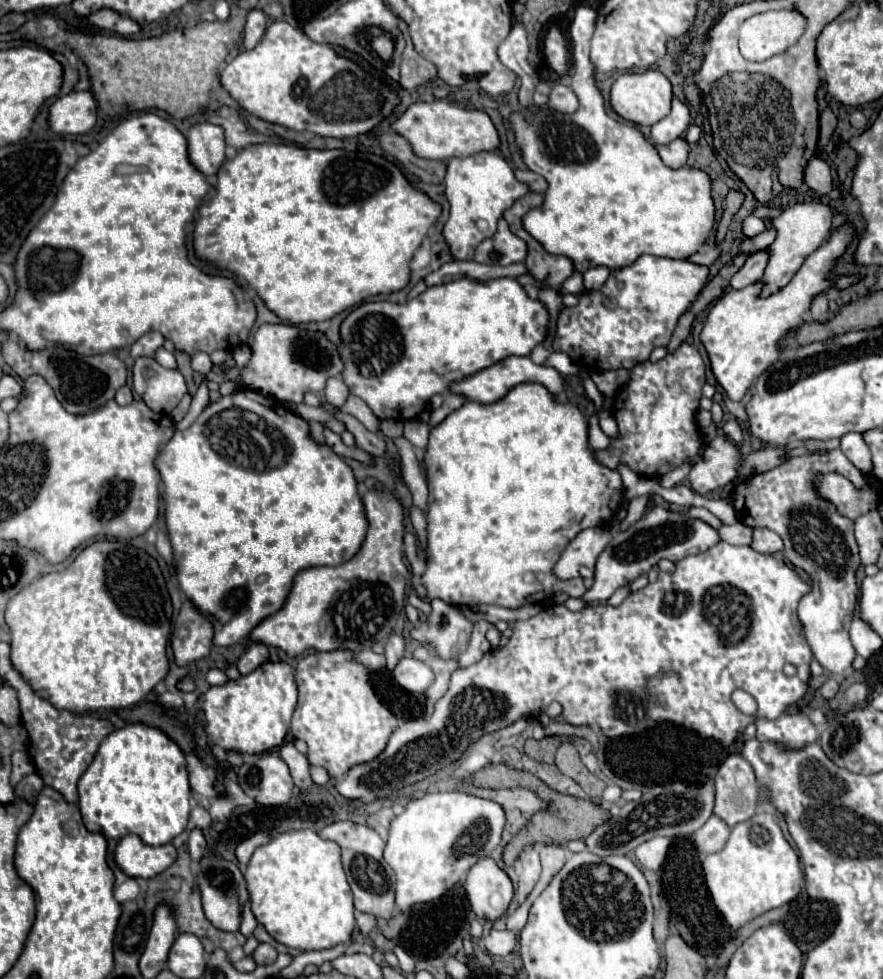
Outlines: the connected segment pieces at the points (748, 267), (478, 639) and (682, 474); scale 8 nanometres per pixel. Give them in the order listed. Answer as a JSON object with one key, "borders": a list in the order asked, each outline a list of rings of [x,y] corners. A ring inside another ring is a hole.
{"borders":[[[[767,248],[751,254],[745,260],[743,268],[731,278],[731,288],[739,290],[739,288],[745,288],[745,286],[761,280],[763,278],[763,270],[767,268],[767,262],[769,262],[769,250]]],[[[479,620],[479,622],[473,626],[471,640],[469,640],[469,648],[459,656],[459,666],[461,666],[461,668],[479,662],[479,660],[491,650],[489,640],[485,638],[485,632],[489,630],[489,626],[491,626],[491,624],[485,622],[485,620]]],[[[685,462],[683,466],[680,466],[679,468],[663,475],[659,479],[659,484],[664,488],[671,488],[677,484],[680,484],[682,481],[687,479],[690,470],[691,466],[689,462]]]]}

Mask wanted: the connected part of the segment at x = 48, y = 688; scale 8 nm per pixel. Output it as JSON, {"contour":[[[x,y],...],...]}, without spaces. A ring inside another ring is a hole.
{"contour":[[[99,540],[87,546],[65,570],[41,576],[11,598],[5,612],[11,628],[11,660],[33,690],[59,710],[127,708],[141,702],[169,670],[165,650],[171,614],[171,598],[157,560],[129,542]]]}

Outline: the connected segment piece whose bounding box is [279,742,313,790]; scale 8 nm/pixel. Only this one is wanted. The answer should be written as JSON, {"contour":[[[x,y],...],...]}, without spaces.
{"contour":[[[293,742],[283,744],[281,750],[279,750],[279,754],[287,762],[295,786],[301,788],[301,790],[309,790],[313,786],[311,776],[309,776],[309,760],[293,746]]]}

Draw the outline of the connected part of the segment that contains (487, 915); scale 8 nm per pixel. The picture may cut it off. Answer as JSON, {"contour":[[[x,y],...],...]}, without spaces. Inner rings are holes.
{"contour":[[[491,856],[481,858],[467,872],[465,890],[473,912],[481,920],[501,918],[513,900],[513,882]]]}

